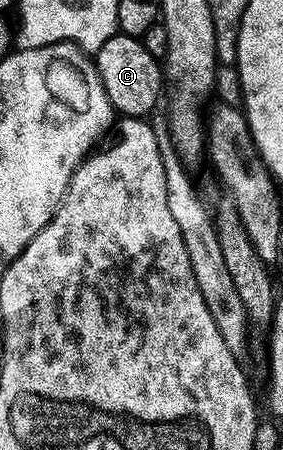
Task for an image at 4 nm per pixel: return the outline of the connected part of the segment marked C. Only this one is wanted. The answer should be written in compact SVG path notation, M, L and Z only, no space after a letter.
M122 34L113 35L109 38L109 42L105 42L105 46L101 46L99 52L94 53L93 59L101 82L105 86L105 94L120 117L138 116L140 118L147 118L160 107L159 95L162 92L164 95L165 92L165 72L157 57L149 54L149 50L145 50L140 37L124 36Z

